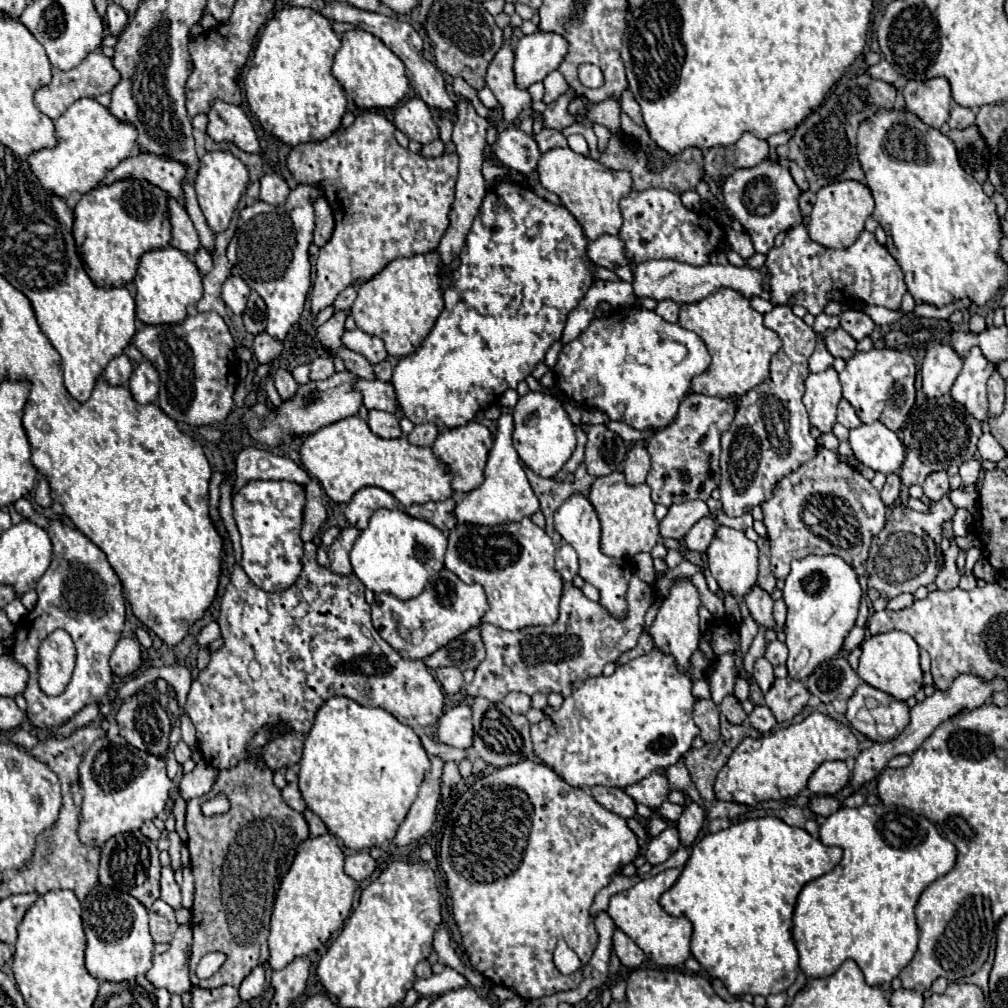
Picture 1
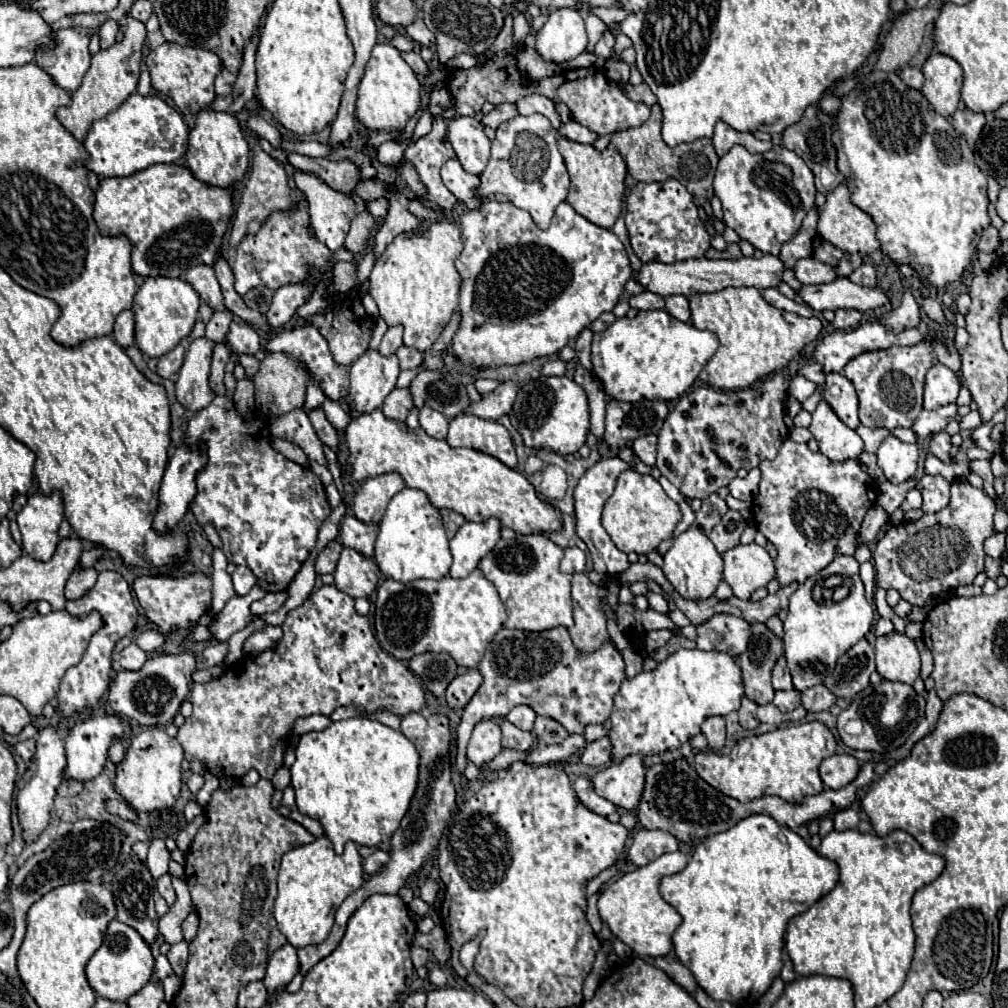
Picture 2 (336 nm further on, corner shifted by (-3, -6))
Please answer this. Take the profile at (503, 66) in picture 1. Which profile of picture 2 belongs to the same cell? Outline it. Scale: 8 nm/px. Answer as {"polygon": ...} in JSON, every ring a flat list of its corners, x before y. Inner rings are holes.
{"polygon":[[529,94,529,96,519,98,519,100,517,100,517,110,519,110,519,114,523,114,523,116,535,114,535,112,547,116,547,118,551,120,553,128,559,128,559,124,561,124,561,120,559,120,559,116,557,116,557,112,555,112,553,100,549,100,549,98,545,98,545,96,539,96,539,94]]}

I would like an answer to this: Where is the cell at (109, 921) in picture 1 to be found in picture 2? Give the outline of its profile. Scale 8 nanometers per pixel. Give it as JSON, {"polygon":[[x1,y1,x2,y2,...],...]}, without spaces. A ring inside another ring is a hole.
{"polygon":[[111,920,103,936,103,946,93,954,87,964,87,980,99,996,115,1002,127,1002,151,980,153,962,155,960,151,948,147,942,143,942,143,938,139,938,139,932,119,920]]}

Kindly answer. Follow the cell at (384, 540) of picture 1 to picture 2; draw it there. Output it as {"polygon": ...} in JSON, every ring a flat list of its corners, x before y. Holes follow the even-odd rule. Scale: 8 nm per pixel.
{"polygon":[[403,488,391,498,379,524,373,558,381,574,397,582,413,582,419,578,439,580,449,574,449,540,445,536,441,514,429,504,425,492,415,488]]}

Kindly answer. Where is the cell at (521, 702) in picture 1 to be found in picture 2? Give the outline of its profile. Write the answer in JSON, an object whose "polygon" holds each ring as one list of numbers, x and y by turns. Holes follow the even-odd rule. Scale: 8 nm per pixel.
{"polygon":[[515,706,505,718,515,724,521,730,533,730,533,722,535,722,535,712,529,706]]}

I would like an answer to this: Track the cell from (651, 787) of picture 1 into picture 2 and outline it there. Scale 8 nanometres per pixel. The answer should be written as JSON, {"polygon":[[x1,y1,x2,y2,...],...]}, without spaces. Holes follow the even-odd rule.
{"polygon":[[631,754,619,764,609,764,593,776,595,792,619,808,635,810,643,796,645,766,641,756]]}

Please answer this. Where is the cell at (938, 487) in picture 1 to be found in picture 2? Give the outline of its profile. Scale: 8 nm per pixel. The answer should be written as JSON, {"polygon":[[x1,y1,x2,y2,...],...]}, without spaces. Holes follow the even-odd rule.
{"polygon":[[925,474,919,482,919,490,923,494,923,506,921,510,927,514,939,512,949,504,951,498,951,484,943,476,931,476]]}

